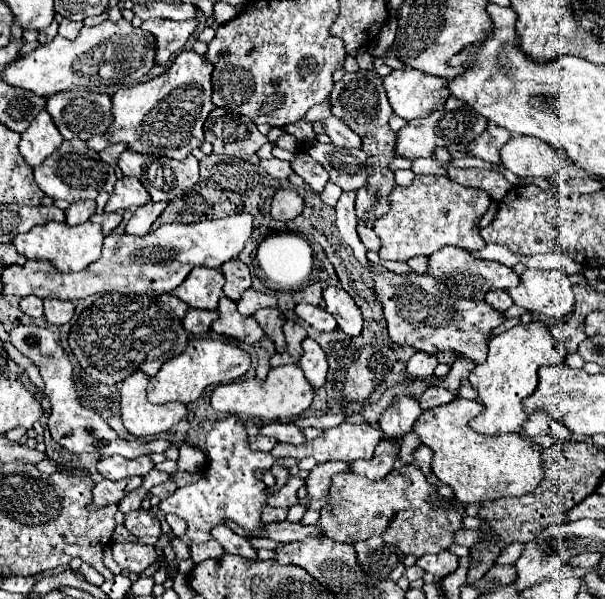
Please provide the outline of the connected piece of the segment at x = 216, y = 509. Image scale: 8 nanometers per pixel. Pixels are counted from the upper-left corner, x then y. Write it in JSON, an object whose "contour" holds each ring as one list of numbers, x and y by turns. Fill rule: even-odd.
{"contour":[[235,415,213,425,211,433,207,435,207,455,207,469,203,469,203,477,193,485,179,487,171,497,159,503,159,509,183,517,189,525,187,537,193,543,209,541,211,527,225,523,225,519,233,519,249,531,261,527,263,521,259,513,265,507,267,493,265,483,261,479,255,479,255,471,259,469,261,473,265,473,267,469,271,469,275,457,271,457,271,453,251,451,247,447,245,425]]}

